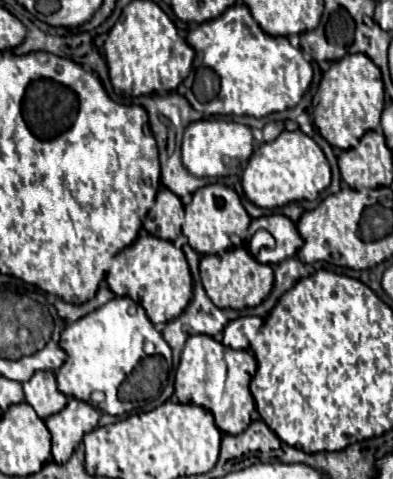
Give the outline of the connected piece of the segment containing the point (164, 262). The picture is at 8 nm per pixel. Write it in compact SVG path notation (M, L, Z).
M150 234L140 236L130 248L114 256L106 282L116 296L128 296L138 302L154 324L178 318L192 300L192 276L184 252L172 242Z

